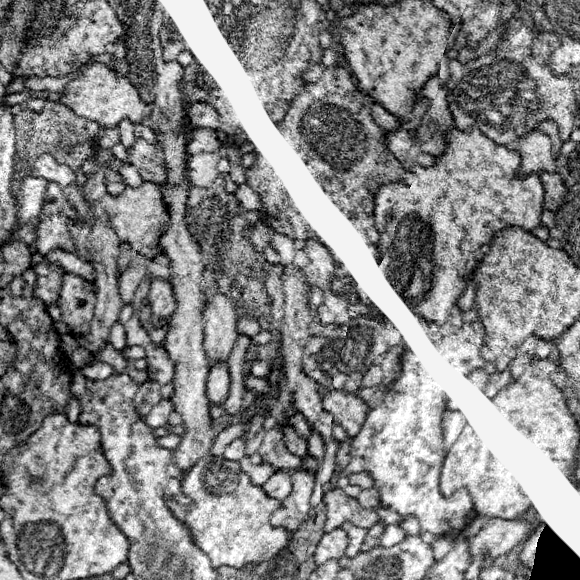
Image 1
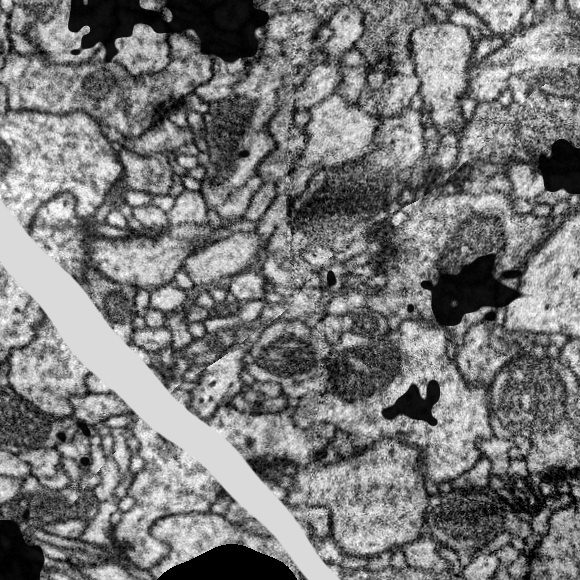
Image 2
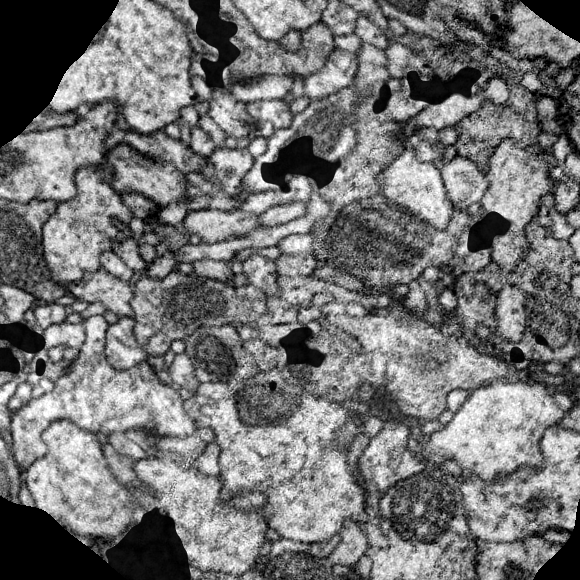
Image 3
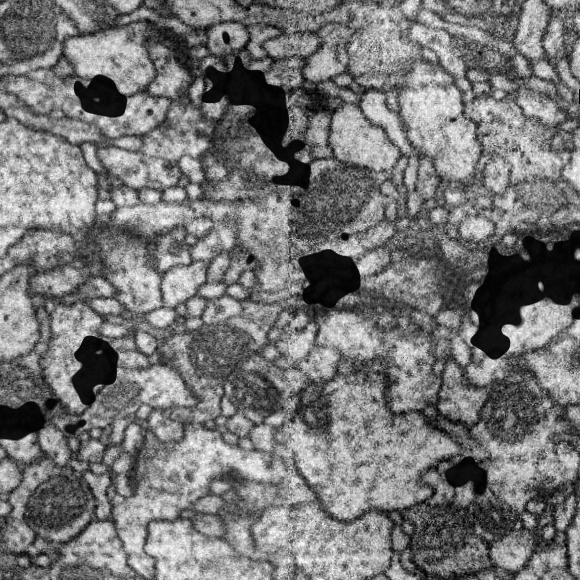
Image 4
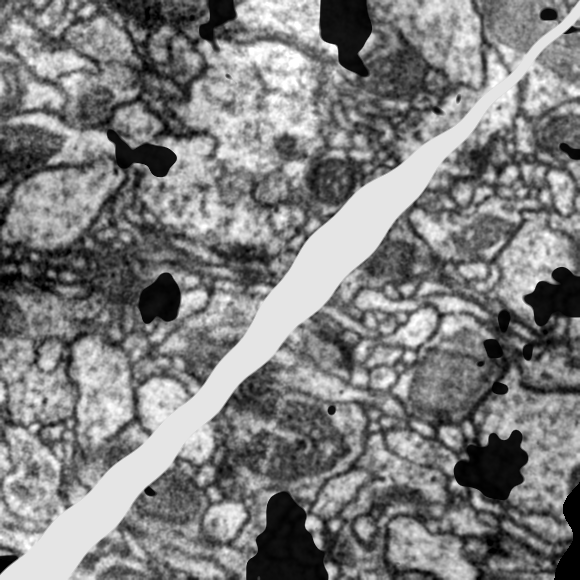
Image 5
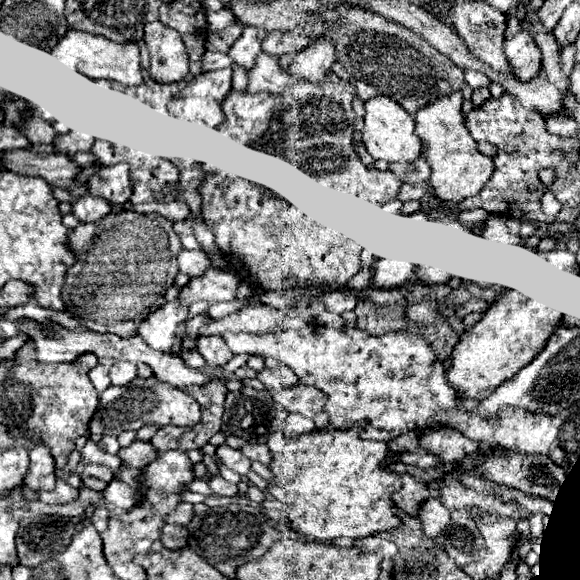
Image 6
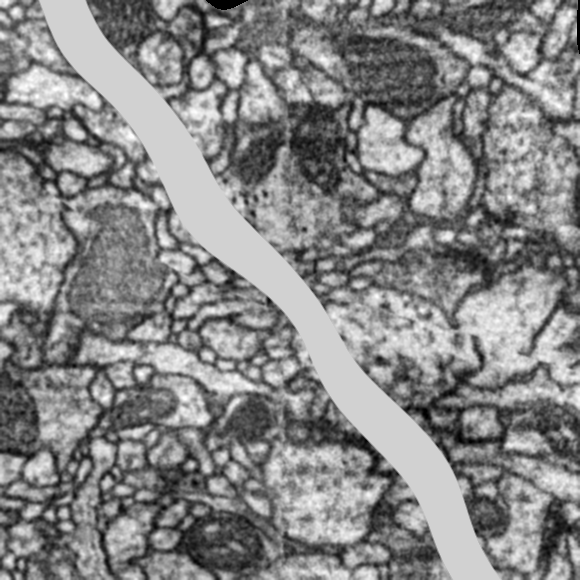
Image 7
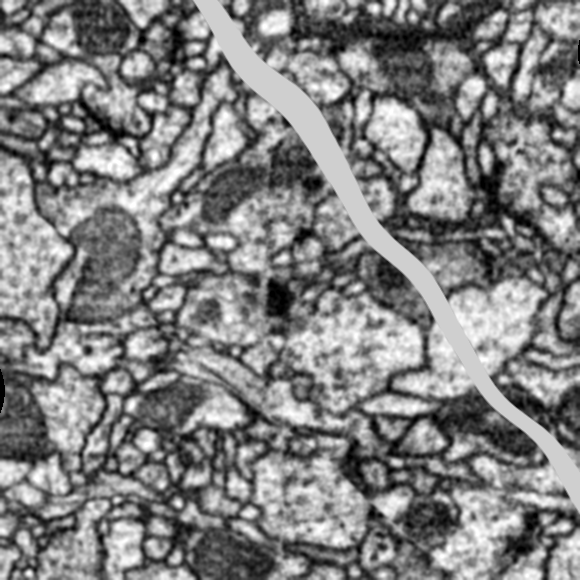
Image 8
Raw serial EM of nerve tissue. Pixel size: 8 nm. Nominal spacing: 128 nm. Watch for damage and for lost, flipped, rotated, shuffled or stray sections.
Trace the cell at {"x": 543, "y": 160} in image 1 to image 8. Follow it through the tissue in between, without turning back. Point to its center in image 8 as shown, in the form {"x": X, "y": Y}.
{"x": 389, "y": 506}

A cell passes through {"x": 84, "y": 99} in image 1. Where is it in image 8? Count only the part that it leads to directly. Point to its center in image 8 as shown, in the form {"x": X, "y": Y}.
{"x": 444, "y": 194}

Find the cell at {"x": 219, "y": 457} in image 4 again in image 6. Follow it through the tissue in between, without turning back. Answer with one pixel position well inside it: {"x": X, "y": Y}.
{"x": 133, "y": 533}

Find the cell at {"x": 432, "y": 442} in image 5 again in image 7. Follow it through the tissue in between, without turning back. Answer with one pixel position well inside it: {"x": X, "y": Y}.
{"x": 119, "y": 158}

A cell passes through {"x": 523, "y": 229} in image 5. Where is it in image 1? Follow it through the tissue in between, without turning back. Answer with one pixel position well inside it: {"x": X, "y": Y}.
{"x": 229, "y": 518}

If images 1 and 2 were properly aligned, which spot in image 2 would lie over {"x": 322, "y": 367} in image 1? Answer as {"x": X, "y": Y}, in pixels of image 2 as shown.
{"x": 276, "y": 331}

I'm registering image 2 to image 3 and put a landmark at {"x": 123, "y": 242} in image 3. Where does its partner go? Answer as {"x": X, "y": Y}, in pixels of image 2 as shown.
{"x": 128, "y": 331}

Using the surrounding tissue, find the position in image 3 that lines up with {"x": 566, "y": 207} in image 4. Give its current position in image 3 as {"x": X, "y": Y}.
{"x": 569, "y": 360}

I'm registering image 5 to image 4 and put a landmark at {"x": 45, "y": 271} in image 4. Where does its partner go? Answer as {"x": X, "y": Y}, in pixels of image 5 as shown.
{"x": 535, "y": 372}

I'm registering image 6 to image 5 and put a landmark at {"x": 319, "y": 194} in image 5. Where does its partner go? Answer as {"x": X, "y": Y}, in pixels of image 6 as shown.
{"x": 256, "y": 399}

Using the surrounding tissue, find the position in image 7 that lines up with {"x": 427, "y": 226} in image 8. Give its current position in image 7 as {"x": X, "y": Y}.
{"x": 426, "y": 232}

